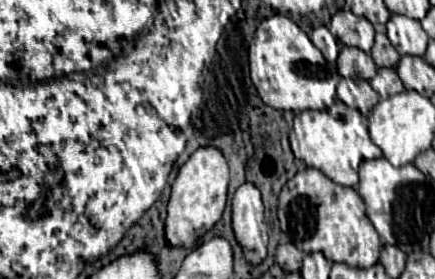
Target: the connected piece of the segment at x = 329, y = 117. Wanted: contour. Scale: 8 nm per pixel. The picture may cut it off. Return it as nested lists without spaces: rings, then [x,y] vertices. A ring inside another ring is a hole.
[[[337,101],[327,111],[303,111],[293,121],[293,133],[299,141],[301,161],[307,167],[319,169],[331,181],[357,189],[359,183],[359,165],[367,159],[383,157],[381,149],[369,139],[367,117],[363,117],[357,109],[349,109],[345,103]]]

